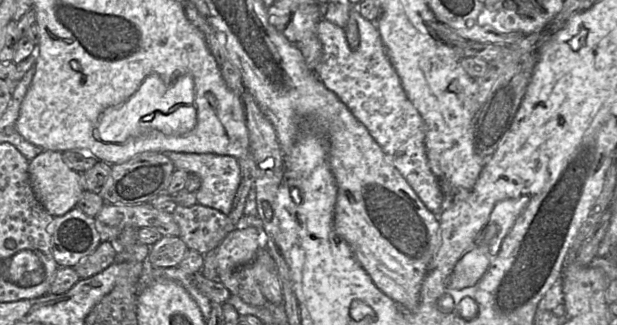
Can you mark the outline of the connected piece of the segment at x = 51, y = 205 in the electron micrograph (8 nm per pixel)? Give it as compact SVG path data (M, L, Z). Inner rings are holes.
M43 151L29 162L28 172L36 199L51 216L62 216L76 207L84 191L81 174L68 166L62 152Z

